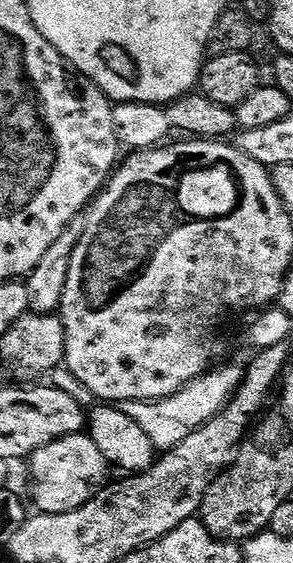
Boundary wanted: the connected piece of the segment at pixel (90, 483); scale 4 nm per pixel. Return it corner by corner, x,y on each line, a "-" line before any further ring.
84,432
60,437
31,458
33,464
33,505
38,514
63,515
83,507
106,484
111,466
99,447

